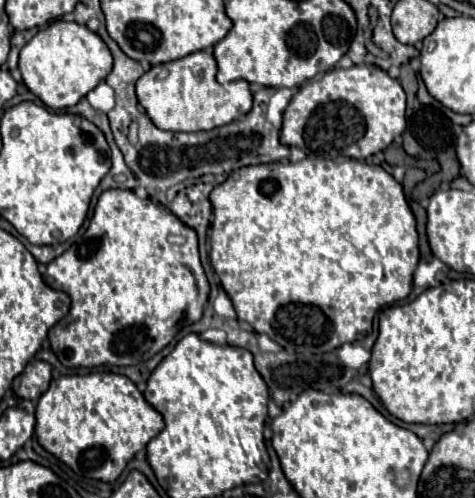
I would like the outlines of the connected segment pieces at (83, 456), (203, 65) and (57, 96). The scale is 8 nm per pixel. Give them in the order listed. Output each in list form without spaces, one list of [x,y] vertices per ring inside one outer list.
[[[111,372],[59,376],[49,384],[47,392],[39,398],[35,418],[37,418],[35,424],[37,442],[49,454],[53,454],[63,464],[67,464],[75,474],[103,482],[115,482],[121,476],[127,462],[139,450],[143,450],[151,438],[155,438],[163,430],[163,416],[151,404],[145,402],[137,386],[127,376],[111,374]]]
[[[193,52],[185,58],[153,66],[145,72],[137,84],[139,104],[145,108],[147,116],[161,130],[171,132],[199,132],[225,126],[233,120],[239,120],[251,110],[251,90],[243,80],[233,82],[231,86],[221,86],[215,80],[217,62],[211,52]]]
[[[55,20],[39,30],[19,54],[19,70],[25,86],[49,108],[61,110],[75,106],[111,72],[113,58],[105,42],[87,26]]]

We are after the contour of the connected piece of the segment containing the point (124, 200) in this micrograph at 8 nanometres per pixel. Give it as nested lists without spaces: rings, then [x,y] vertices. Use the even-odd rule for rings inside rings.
[[[105,190],[99,196],[83,242],[73,246],[71,254],[61,254],[51,260],[45,268],[43,282],[53,290],[67,292],[71,298],[69,314],[49,330],[51,350],[67,368],[147,362],[163,350],[183,326],[201,320],[209,296],[209,282],[199,262],[197,234],[171,212],[151,200],[137,198],[131,190]]]

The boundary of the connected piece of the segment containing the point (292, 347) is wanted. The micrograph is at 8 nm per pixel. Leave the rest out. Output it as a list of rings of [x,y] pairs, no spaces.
[[[305,158],[301,162],[269,162],[259,166],[245,166],[233,170],[227,176],[227,182],[215,186],[209,194],[209,202],[213,208],[213,222],[211,222],[211,266],[221,278],[221,286],[231,298],[237,318],[247,322],[255,332],[267,334],[273,342],[283,346],[285,352],[331,352],[345,342],[357,342],[363,334],[371,330],[373,316],[387,304],[405,300],[411,292],[413,272],[419,262],[419,246],[417,246],[417,230],[413,212],[405,200],[401,184],[387,174],[381,166],[369,166],[364,161],[353,158],[343,158],[343,162],[329,160],[329,158]]]

